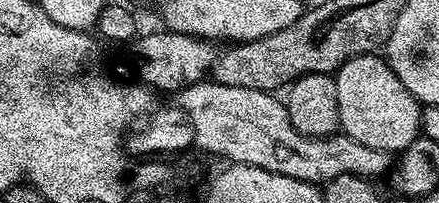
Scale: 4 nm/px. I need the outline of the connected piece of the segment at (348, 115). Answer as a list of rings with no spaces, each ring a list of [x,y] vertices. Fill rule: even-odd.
[[[378,52],[362,53],[349,59],[334,74],[337,87],[337,111],[339,112],[339,128],[346,136],[357,139],[357,143],[365,143],[365,147],[377,147],[392,155],[402,154],[415,137],[420,136],[419,115],[421,106],[414,95],[397,79],[390,65]]]

